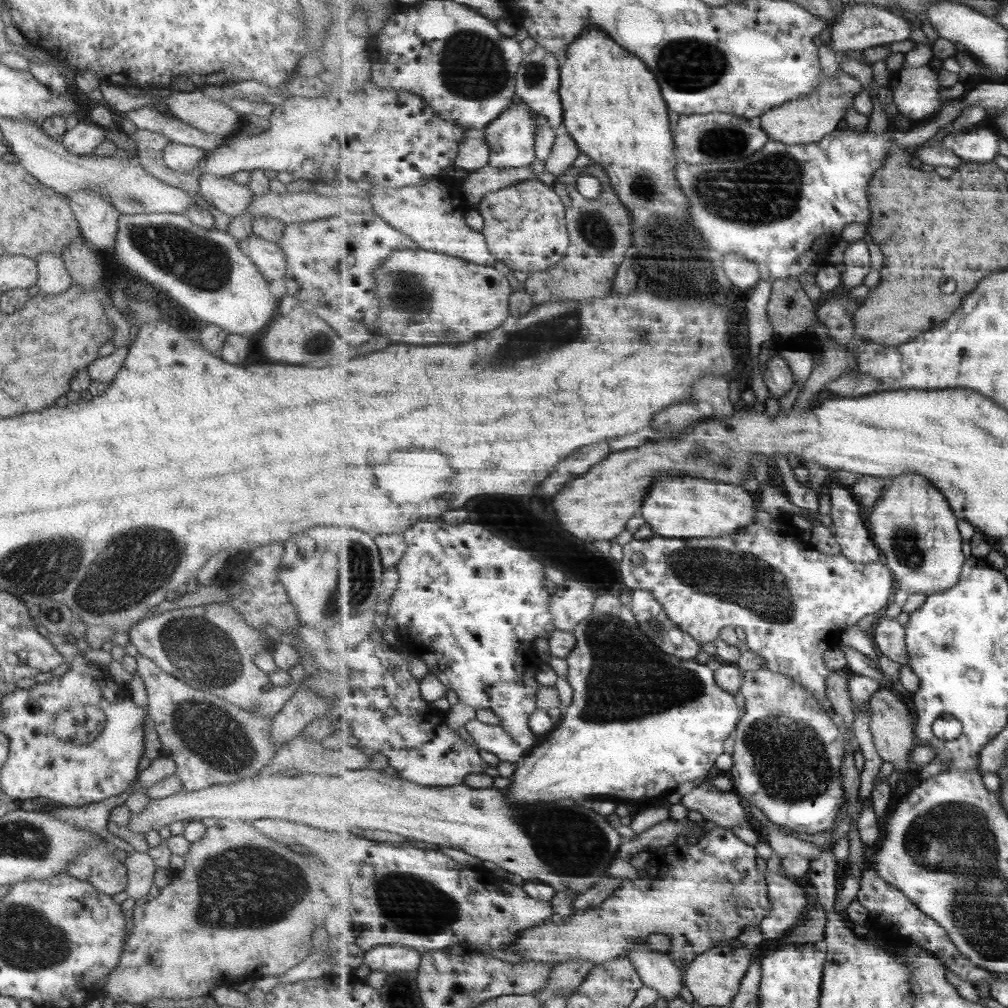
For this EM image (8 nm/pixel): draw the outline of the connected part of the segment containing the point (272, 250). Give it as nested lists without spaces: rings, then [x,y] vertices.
[[[252,235],[247,240],[239,241],[239,247],[246,256],[260,269],[266,280],[285,278],[287,260],[282,247],[276,242],[268,242]]]

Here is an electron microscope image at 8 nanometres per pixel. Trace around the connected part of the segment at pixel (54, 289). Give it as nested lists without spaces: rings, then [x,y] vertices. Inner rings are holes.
[[[51,252],[42,253],[37,256],[35,261],[39,276],[37,285],[42,294],[56,296],[56,294],[64,292],[73,283],[61,255]]]

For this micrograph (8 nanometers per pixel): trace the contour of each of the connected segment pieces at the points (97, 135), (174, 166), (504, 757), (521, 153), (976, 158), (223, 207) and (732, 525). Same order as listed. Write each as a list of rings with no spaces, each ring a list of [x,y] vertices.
[[[80,122],[74,128],[67,129],[61,136],[61,143],[74,154],[87,155],[106,140],[107,130],[92,122]]]
[[[170,142],[163,150],[163,160],[168,169],[188,178],[194,170],[198,169],[200,161],[205,158],[206,153],[195,146]]]
[[[475,719],[466,724],[465,729],[474,739],[478,749],[496,754],[501,761],[520,763],[528,755],[501,724],[490,726]]]
[[[526,101],[520,104],[512,103],[510,108],[500,115],[486,129],[485,136],[488,139],[492,156],[490,165],[499,169],[523,168],[534,165],[538,161],[537,138],[538,138],[538,112],[534,110]]]
[[[985,127],[969,133],[950,132],[940,143],[949,146],[964,161],[974,163],[994,163],[1000,154],[1000,138],[1002,135]]]
[[[204,174],[199,181],[201,197],[232,219],[245,214],[254,198],[247,185],[236,183],[228,176]]]
[[[661,476],[644,501],[640,514],[656,535],[677,539],[699,539],[736,535],[757,521],[760,505],[742,485],[691,476]]]

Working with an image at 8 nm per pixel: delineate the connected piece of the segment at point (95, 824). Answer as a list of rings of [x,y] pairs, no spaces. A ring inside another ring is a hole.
[[[136,780],[136,784],[122,792],[120,796],[110,797],[100,802],[95,802],[83,807],[58,807],[56,806],[51,810],[50,814],[54,815],[54,818],[59,818],[64,822],[75,824],[76,826],[93,830],[105,839],[106,842],[119,848],[121,851],[125,851],[127,857],[133,855],[136,850],[124,839],[110,833],[106,828],[110,811],[115,806],[126,804],[130,795],[140,791],[140,782]]]

